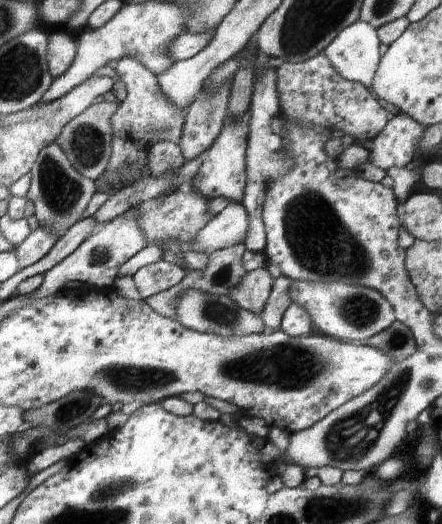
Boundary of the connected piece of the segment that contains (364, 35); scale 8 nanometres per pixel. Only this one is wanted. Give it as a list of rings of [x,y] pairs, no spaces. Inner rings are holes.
[[[357,20],[344,28],[323,54],[345,78],[371,88],[382,57],[379,46],[381,42],[376,27]]]

